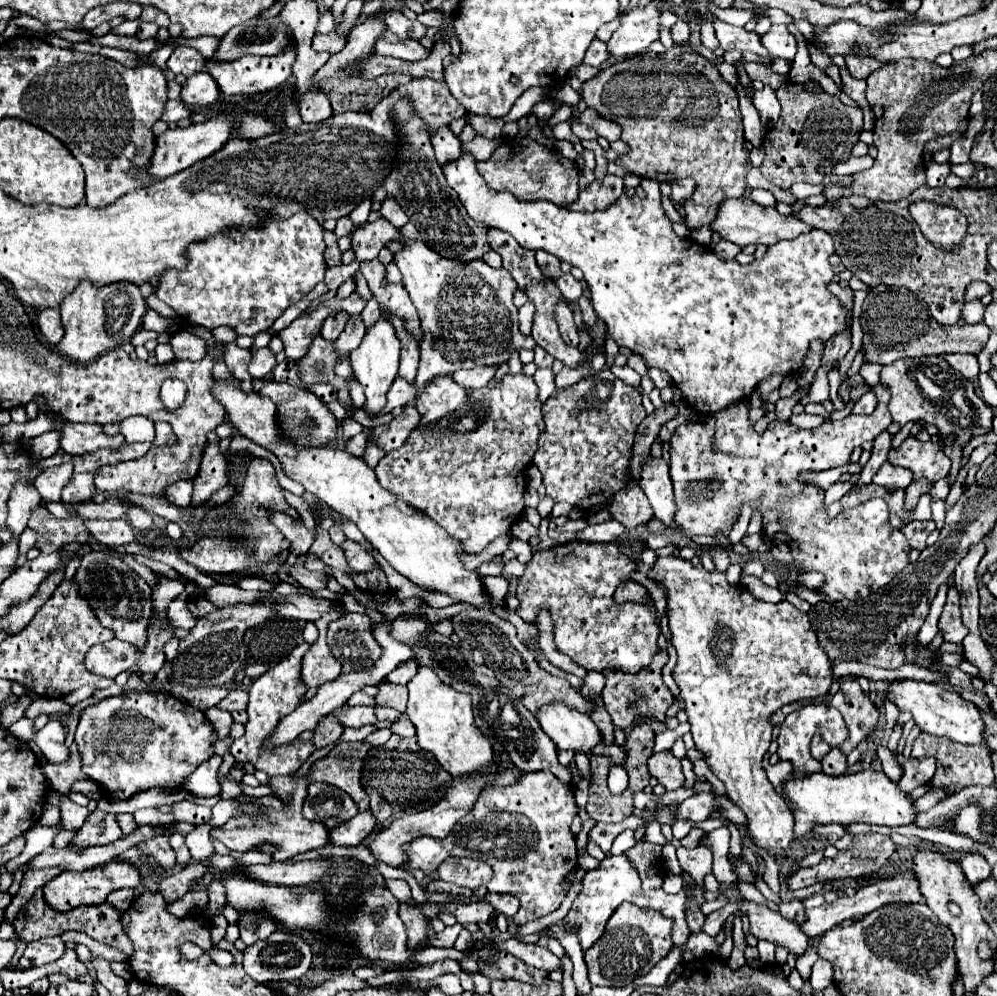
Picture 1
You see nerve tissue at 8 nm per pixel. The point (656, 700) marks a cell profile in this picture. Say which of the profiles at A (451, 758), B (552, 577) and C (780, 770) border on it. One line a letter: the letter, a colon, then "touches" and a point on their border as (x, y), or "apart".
A: apart
B: touches (631, 672)
C: apart

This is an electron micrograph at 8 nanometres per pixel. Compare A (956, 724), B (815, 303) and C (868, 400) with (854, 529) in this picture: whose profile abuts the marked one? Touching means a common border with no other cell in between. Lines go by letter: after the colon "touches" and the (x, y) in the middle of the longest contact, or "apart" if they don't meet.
A: apart
B: touches (724, 408)
C: touches (873, 411)

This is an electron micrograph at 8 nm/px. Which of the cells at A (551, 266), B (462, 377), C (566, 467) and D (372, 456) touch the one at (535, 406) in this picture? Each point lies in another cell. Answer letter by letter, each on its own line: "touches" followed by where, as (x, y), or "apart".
A: apart
B: touches (469, 388)
C: touches (541, 433)
D: touches (380, 460)

